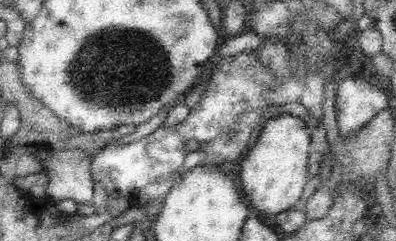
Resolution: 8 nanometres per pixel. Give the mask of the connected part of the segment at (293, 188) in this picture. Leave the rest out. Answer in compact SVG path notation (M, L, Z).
M282 114L282 118L274 118L274 122L265 122L266 130L258 134L258 142L244 156L240 168L242 190L250 202L251 210L260 217L285 215L285 210L292 208L302 198L310 160L310 130L306 130L306 122L302 118L290 118L290 114Z

